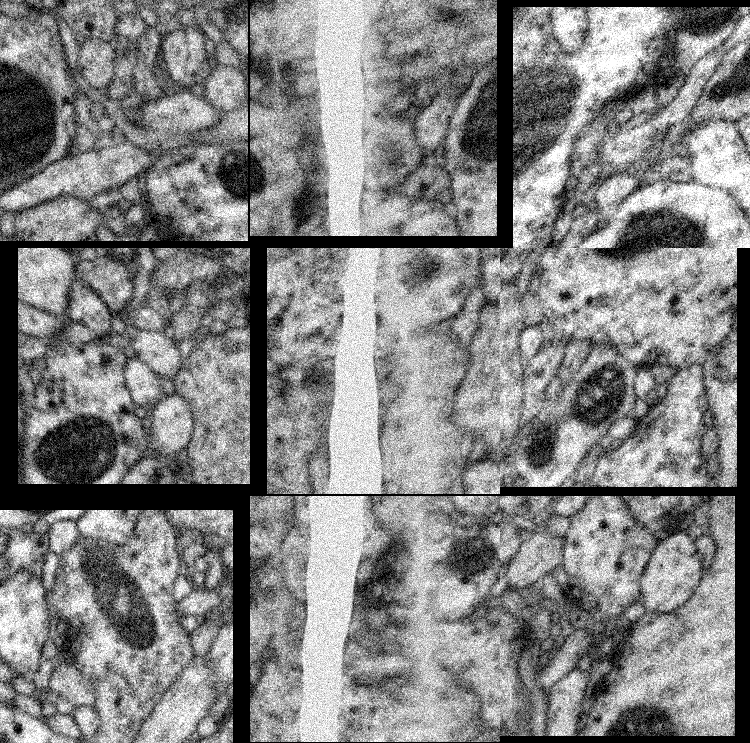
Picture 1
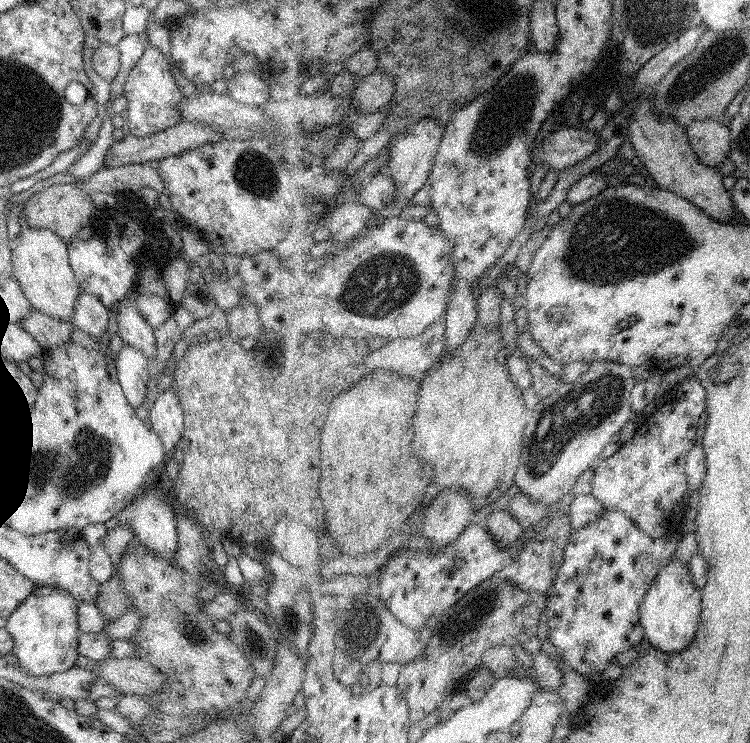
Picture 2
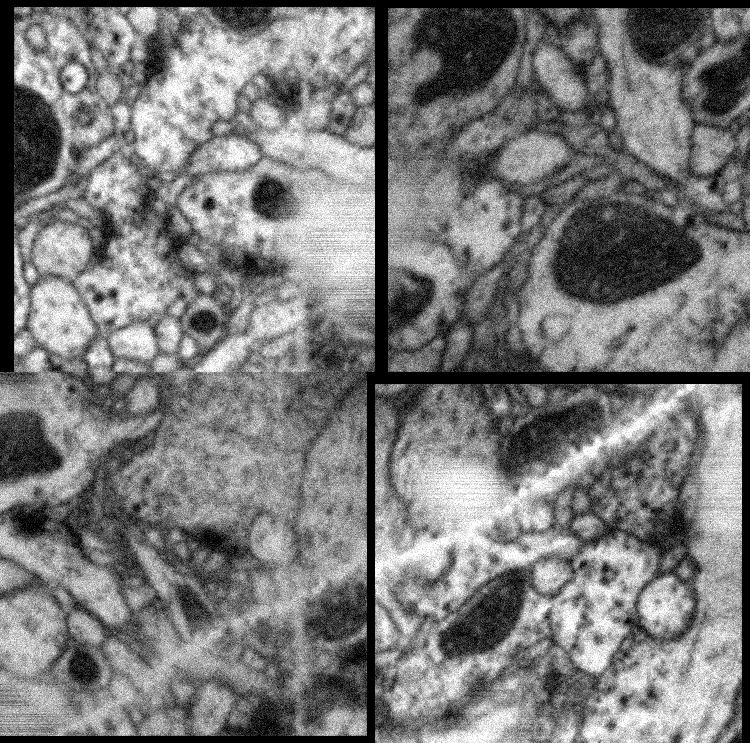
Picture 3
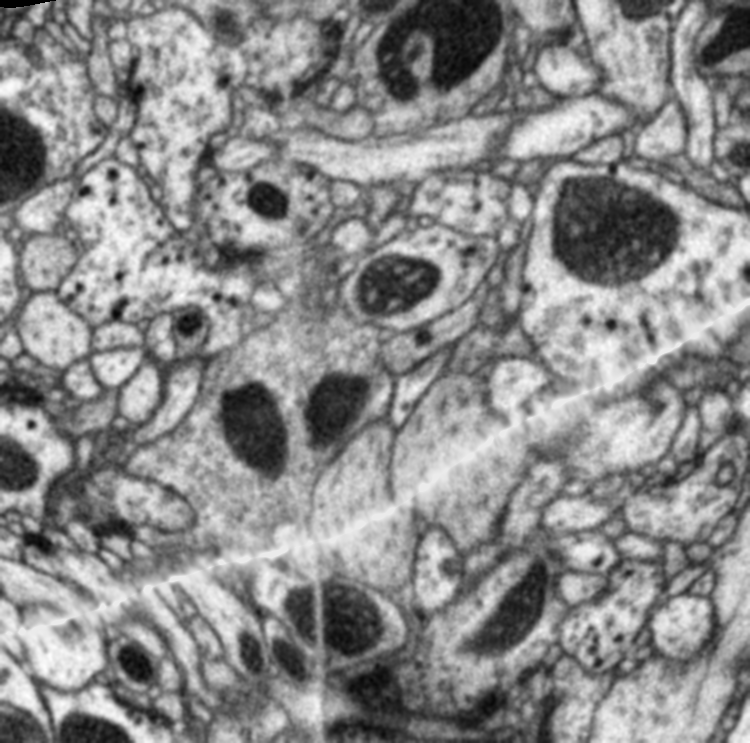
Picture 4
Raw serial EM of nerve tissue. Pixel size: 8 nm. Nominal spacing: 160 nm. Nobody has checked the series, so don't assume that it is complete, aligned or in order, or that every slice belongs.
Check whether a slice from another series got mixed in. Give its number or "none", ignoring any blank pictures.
none

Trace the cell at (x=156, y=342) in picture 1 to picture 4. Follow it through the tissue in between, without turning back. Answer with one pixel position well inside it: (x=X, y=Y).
(x=110, y=336)

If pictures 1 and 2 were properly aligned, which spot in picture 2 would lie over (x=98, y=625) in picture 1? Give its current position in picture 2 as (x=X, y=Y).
(x=141, y=619)

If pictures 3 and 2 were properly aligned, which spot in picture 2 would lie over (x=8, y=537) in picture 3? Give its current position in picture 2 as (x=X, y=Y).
(x=34, y=559)

